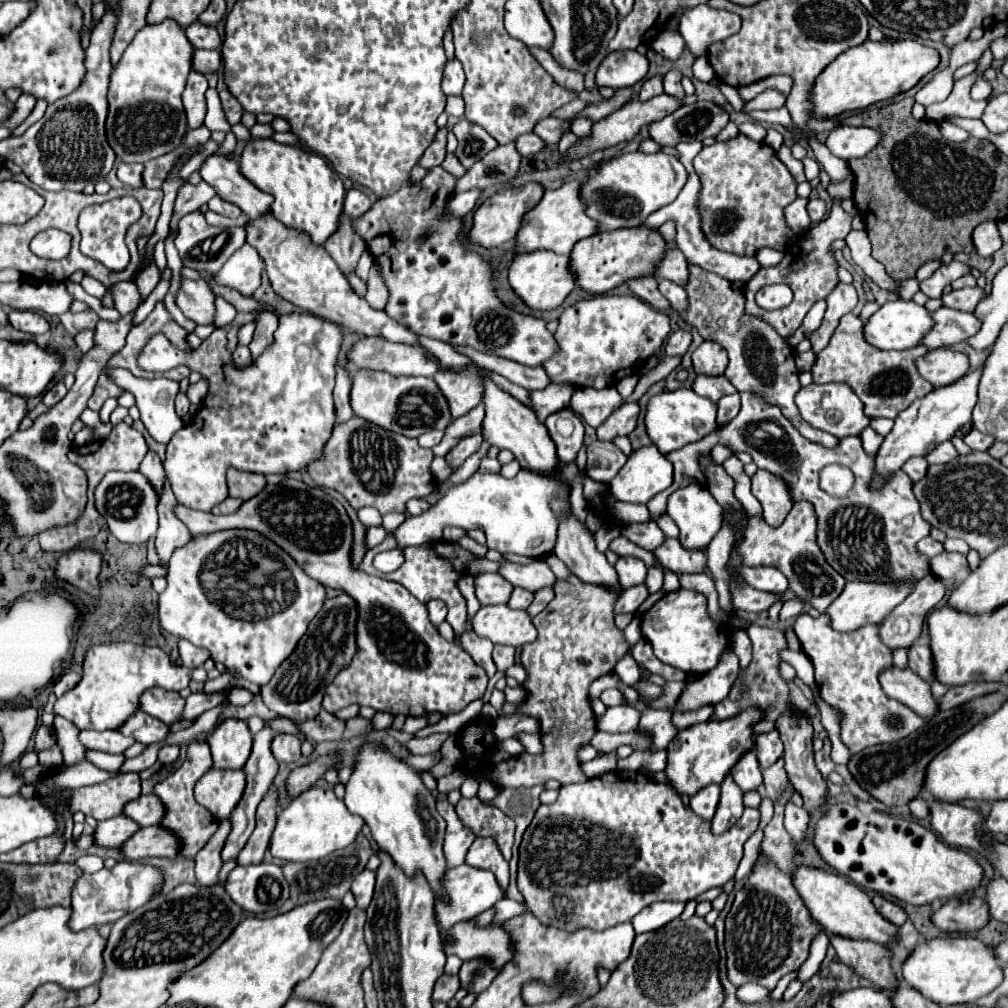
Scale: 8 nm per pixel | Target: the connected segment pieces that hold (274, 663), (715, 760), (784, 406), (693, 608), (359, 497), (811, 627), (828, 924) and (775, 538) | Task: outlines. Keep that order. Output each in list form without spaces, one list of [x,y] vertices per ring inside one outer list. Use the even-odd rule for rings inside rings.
[[[223,530],[223,532],[215,532],[215,534],[209,534],[209,536],[199,536],[199,538],[193,538],[189,544],[185,544],[183,548],[177,548],[169,560],[169,572],[167,572],[167,590],[163,594],[159,594],[159,622],[161,626],[179,636],[179,638],[185,638],[189,640],[191,644],[195,646],[205,646],[209,652],[211,652],[211,658],[215,662],[221,662],[225,664],[227,668],[233,668],[241,674],[241,678],[253,682],[253,684],[267,684],[273,676],[273,672],[277,670],[277,666],[293,652],[293,648],[297,646],[299,638],[307,632],[307,624],[313,620],[313,616],[321,610],[323,606],[323,600],[325,600],[325,588],[323,584],[319,584],[317,580],[309,578],[295,562],[293,558],[281,550],[277,544],[273,544],[271,540],[267,540],[265,536],[253,532],[253,530]]]
[[[749,708],[735,718],[727,720],[709,720],[701,724],[693,724],[685,730],[679,730],[677,736],[667,746],[667,766],[665,776],[671,788],[677,790],[679,796],[697,794],[703,786],[721,784],[729,774],[731,766],[735,766],[737,758],[755,746],[751,726],[759,722],[759,712]]]
[[[689,264],[689,278],[685,282],[687,292],[687,308],[681,310],[681,318],[695,326],[705,340],[715,340],[729,352],[729,364],[725,376],[733,382],[733,386],[743,392],[755,392],[765,398],[769,404],[781,408],[783,416],[791,420],[791,424],[811,442],[821,446],[837,446],[839,440],[823,430],[811,428],[801,416],[793,402],[799,384],[799,370],[795,366],[795,352],[787,344],[783,336],[779,336],[773,326],[763,322],[761,316],[751,316],[745,312],[745,296],[741,290],[733,290],[731,282],[699,268],[697,264]]]
[[[683,588],[667,592],[643,616],[641,632],[651,642],[653,652],[661,662],[681,668],[687,674],[705,674],[707,670],[711,670],[717,664],[719,654],[729,644],[725,632],[721,634],[719,626],[707,616],[707,598],[699,592]]]
[[[353,416],[349,422],[333,428],[323,454],[307,466],[307,472],[315,484],[343,494],[355,510],[373,506],[383,516],[389,512],[405,512],[405,504],[411,498],[421,498],[435,490],[435,480],[429,472],[431,460],[433,452],[421,448],[415,438],[383,430]]]
[[[799,614],[793,630],[801,642],[803,652],[813,662],[815,682],[819,684],[819,692],[823,688],[823,700],[843,714],[841,740],[853,754],[871,744],[901,740],[925,724],[919,714],[901,702],[887,698],[887,694],[881,690],[877,676],[885,666],[891,666],[893,662],[891,650],[879,640],[875,624],[863,626],[863,630],[837,632],[831,628],[831,618],[825,614],[819,618]]]
[[[799,866],[793,872],[793,884],[799,896],[803,898],[805,906],[809,908],[811,916],[829,934],[839,934],[851,940],[871,940],[875,944],[891,944],[897,940],[899,928],[893,922],[887,922],[887,918],[883,918],[879,910],[875,910],[871,898],[859,886],[847,882],[847,878],[835,876],[833,872]]]
[[[797,502],[779,528],[769,526],[761,516],[749,518],[743,542],[739,544],[739,552],[745,566],[775,566],[777,570],[781,570],[789,580],[789,590],[793,590],[799,600],[809,602],[819,612],[825,612],[827,606],[831,606],[831,602],[841,594],[845,578],[827,564],[819,550],[815,534],[815,510],[811,510],[809,502]]]

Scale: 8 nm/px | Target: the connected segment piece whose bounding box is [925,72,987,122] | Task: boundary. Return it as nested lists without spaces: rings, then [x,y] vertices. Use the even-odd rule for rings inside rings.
[[[973,72],[973,74],[957,80],[955,88],[947,100],[937,102],[937,104],[929,104],[925,108],[927,118],[931,118],[935,122],[941,122],[945,116],[951,116],[951,114],[967,116],[967,118],[981,118],[987,102],[975,102],[969,98],[971,86],[975,84],[977,78],[981,78],[979,72]]]

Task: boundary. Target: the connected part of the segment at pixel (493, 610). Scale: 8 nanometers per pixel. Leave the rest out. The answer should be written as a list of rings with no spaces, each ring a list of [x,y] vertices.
[[[507,604],[503,606],[483,606],[473,616],[473,630],[489,638],[493,644],[523,646],[535,642],[537,630],[531,622],[531,616],[525,610],[513,610]]]

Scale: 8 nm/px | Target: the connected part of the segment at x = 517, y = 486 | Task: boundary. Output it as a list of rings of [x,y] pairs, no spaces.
[[[559,462],[559,470],[563,474],[555,474],[555,478],[543,478],[541,474],[531,474],[531,470],[519,470],[515,478],[503,478],[499,474],[473,474],[467,482],[453,486],[447,490],[447,494],[431,506],[427,512],[419,516],[409,516],[395,532],[387,532],[383,526],[367,526],[365,532],[365,546],[367,550],[381,544],[387,536],[393,536],[401,548],[407,546],[421,546],[427,542],[437,542],[443,536],[445,526],[457,526],[463,530],[481,528],[487,536],[487,548],[495,548],[501,554],[513,552],[523,556],[545,556],[553,552],[557,542],[557,528],[563,520],[563,514],[555,514],[551,510],[551,498],[555,498],[559,486],[573,486],[575,478],[581,478],[583,482],[583,498],[585,502],[595,510],[595,514],[605,516],[607,522],[615,520],[613,516],[613,504],[617,498],[611,494],[607,484],[595,482],[593,478],[587,478],[585,472],[577,468],[575,462]]]

